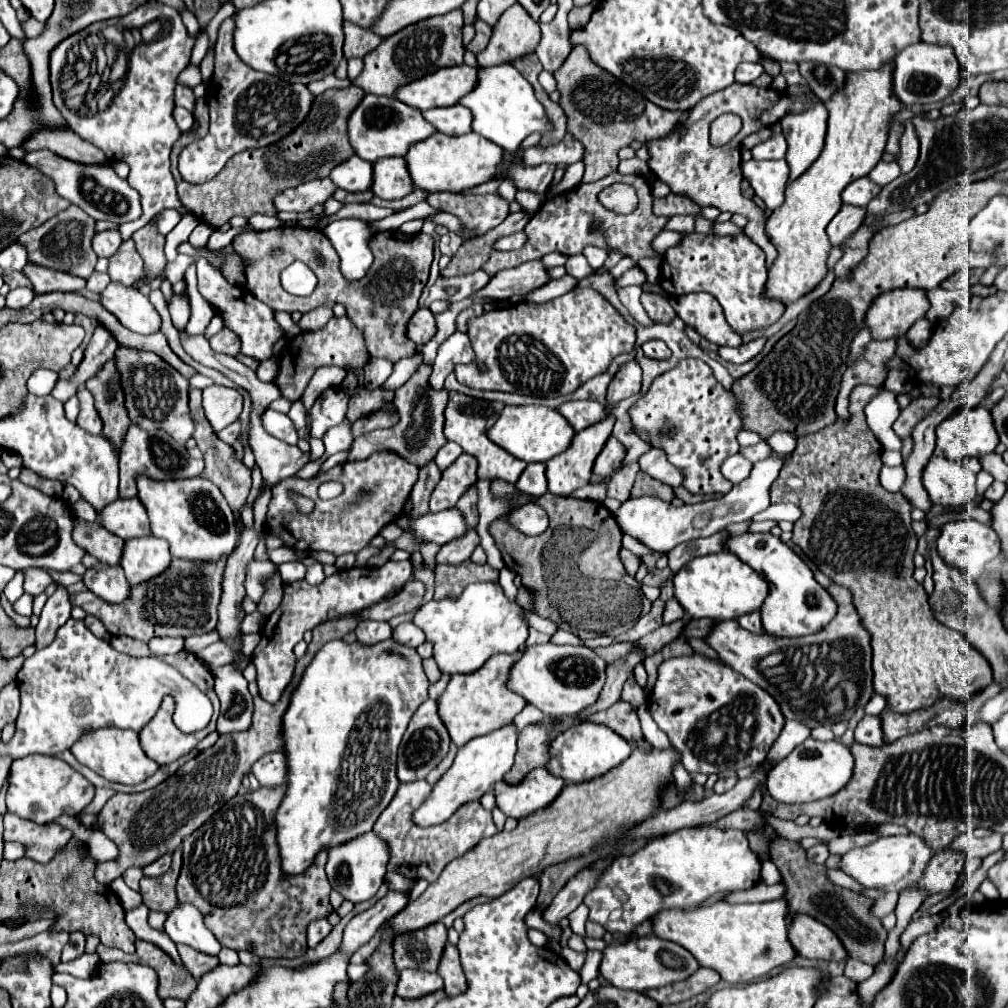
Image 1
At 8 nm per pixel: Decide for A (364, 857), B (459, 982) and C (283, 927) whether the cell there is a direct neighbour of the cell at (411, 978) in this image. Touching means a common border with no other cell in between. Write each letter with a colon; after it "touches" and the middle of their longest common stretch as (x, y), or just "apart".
A: apart
B: touches (442, 979)
C: apart

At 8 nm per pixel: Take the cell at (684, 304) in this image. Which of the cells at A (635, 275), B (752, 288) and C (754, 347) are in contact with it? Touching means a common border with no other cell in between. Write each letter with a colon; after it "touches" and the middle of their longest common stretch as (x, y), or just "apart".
A: apart
B: touches (717, 301)
C: touches (731, 346)

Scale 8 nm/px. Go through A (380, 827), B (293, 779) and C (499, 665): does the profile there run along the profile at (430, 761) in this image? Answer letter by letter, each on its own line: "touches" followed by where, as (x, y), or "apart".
A: touches (413, 780)
B: touches (401, 740)
C: touches (443, 722)

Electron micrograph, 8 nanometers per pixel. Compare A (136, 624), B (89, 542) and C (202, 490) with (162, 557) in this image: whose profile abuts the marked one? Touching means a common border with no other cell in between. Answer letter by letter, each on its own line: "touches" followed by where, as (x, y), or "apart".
A: touches (154, 576)
B: touches (122, 552)
C: touches (164, 540)

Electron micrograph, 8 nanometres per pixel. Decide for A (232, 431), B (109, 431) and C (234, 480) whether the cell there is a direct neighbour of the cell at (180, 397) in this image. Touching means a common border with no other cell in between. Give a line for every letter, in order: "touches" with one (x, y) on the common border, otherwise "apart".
A: apart
B: touches (122, 389)
C: touches (189, 411)

